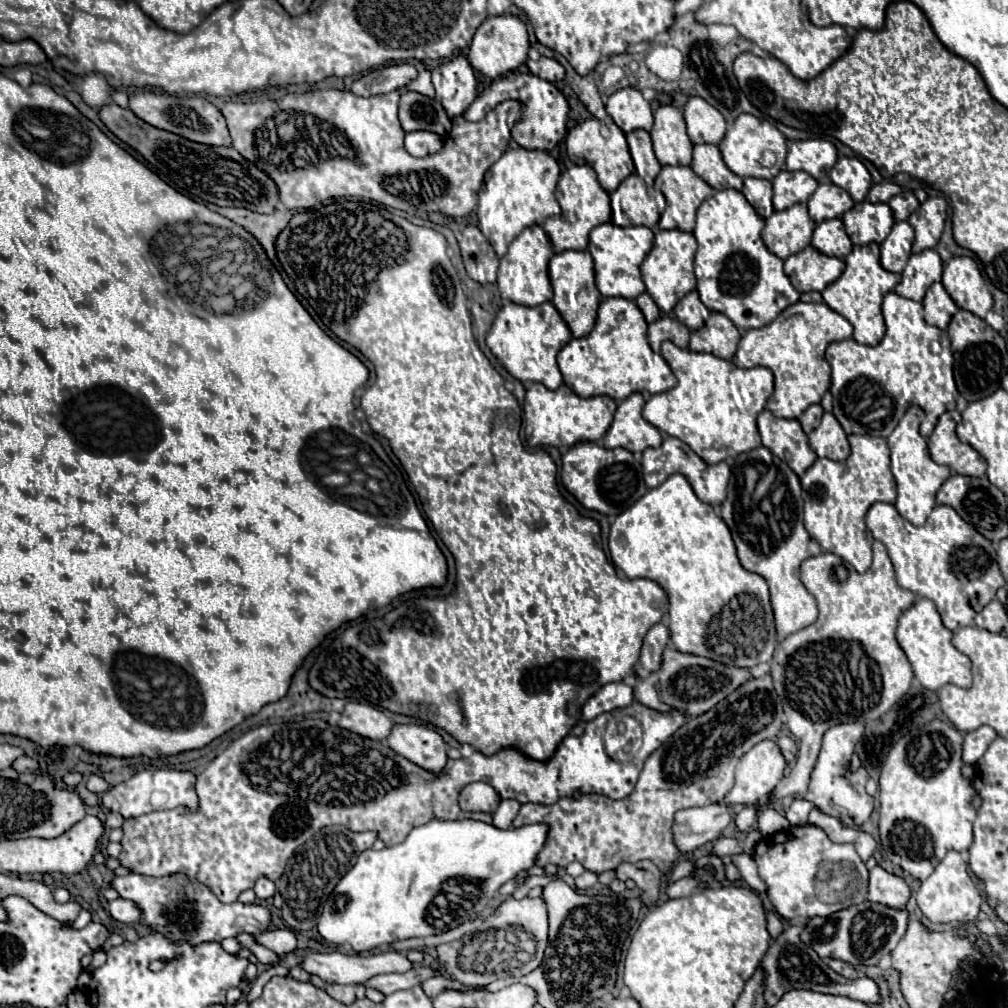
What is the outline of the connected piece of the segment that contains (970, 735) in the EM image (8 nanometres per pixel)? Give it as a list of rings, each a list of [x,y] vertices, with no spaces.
[[[981,726],[973,732],[967,732],[963,738],[963,762],[975,764],[987,750],[987,746],[997,738],[997,732],[989,726]]]

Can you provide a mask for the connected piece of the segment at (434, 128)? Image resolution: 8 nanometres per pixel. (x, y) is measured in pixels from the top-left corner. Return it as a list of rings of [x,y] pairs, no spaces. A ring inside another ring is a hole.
[[[401,92],[399,98],[399,122],[405,132],[429,130],[439,136],[447,136],[451,130],[451,120],[445,114],[445,108],[419,92]]]

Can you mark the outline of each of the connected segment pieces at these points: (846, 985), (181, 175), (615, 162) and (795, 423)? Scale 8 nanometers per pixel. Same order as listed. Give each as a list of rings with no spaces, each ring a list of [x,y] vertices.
[[[795,924],[789,930],[785,930],[767,950],[765,958],[763,958],[763,970],[765,970],[765,1002],[767,1006],[773,1006],[783,992],[791,990],[791,988],[805,988],[805,990],[813,990],[813,992],[823,992],[823,994],[837,994],[837,996],[847,996],[865,1004],[879,1004],[881,1002],[881,994],[879,994],[879,986],[867,978],[867,976],[859,976],[857,980],[847,980],[843,976],[839,976],[837,972],[829,970],[829,966],[823,962],[823,958],[817,956],[815,950],[811,950],[807,944],[801,942],[799,932],[805,928],[805,924]]]
[[[117,104],[103,106],[99,110],[99,118],[121,142],[137,150],[155,174],[159,174],[167,184],[173,184],[181,194],[201,198],[217,206],[241,206],[261,214],[271,214],[279,202],[275,182],[257,166],[247,162],[235,148],[205,146],[173,132],[153,128],[139,120],[131,110],[119,108]]]
[[[589,118],[583,124],[577,124],[569,132],[565,144],[567,144],[567,156],[571,158],[571,162],[591,166],[597,172],[599,184],[607,192],[613,192],[629,174],[635,172],[635,166],[633,166],[633,160],[631,160],[631,154],[629,154],[625,134],[613,122],[607,122],[607,128],[605,128],[607,132],[603,132],[603,128],[605,128],[605,124],[601,120]]]
[[[763,410],[757,418],[757,426],[763,446],[773,456],[787,462],[797,476],[803,476],[803,472],[817,460],[799,420],[783,420],[773,416],[769,410]]]

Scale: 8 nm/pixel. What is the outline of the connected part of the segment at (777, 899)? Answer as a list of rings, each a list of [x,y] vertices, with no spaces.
[[[813,824],[789,826],[755,844],[753,860],[767,886],[767,896],[775,910],[785,918],[829,916],[845,906],[859,904],[867,896],[869,872],[855,852],[853,844],[835,844],[823,828]]]

